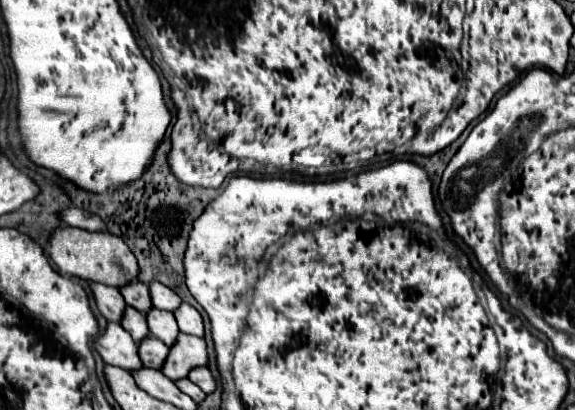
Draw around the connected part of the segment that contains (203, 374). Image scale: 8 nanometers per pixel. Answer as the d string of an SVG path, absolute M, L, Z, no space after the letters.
M195 367L191 369L191 373L187 375L195 385L199 385L205 393L211 393L215 389L215 379L211 375L211 371L207 367Z

